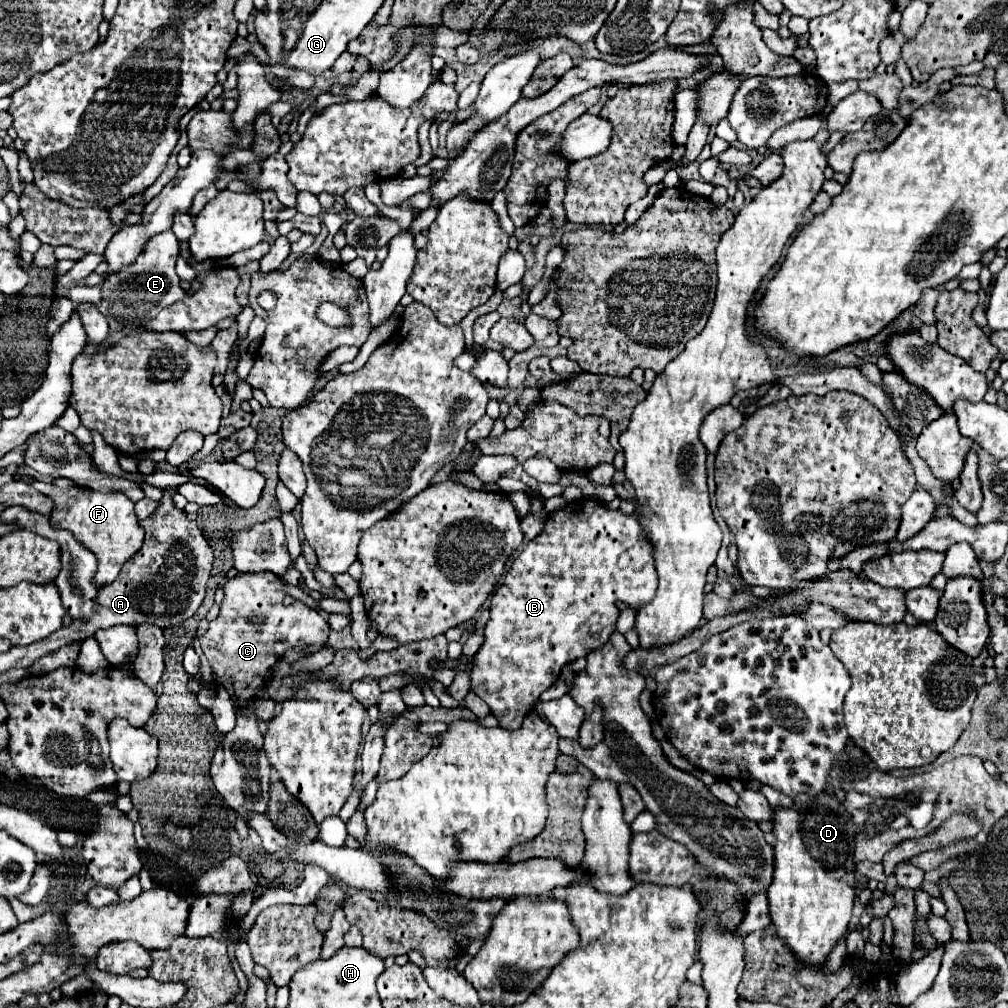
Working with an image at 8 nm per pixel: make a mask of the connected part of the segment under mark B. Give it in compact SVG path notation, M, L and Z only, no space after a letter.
M582 497L548 515L542 533L526 543L506 573L502 587L490 597L490 619L484 627L484 643L474 657L472 691L488 703L504 729L520 727L542 691L558 679L564 665L586 657L610 639L616 631L620 605L640 609L654 599L658 577L652 555L654 545L642 535L634 513L626 515L620 509L608 509L598 499Z

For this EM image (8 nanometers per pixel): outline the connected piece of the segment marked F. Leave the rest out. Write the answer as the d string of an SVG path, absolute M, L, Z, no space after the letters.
M36 481L34 483L38 491L50 495L54 501L54 511L50 515L52 525L70 529L78 541L82 541L96 557L98 557L98 571L94 575L96 585L108 585L112 583L124 561L128 561L140 547L144 539L144 531L140 527L140 521L134 511L134 501L128 499L122 491L110 491L100 493L96 489L74 485L62 495L62 489L58 489L54 483Z

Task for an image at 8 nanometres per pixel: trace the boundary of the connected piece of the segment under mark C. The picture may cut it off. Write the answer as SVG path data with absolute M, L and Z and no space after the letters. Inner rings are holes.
M270 571L238 573L236 577L228 579L222 587L224 601L220 615L210 621L208 631L200 637L202 653L214 671L214 683L226 687L236 703L244 703L246 699L254 697L256 689L264 683L270 667L282 657L286 649L306 647L310 653L314 653L326 645L330 631L328 621L322 613L308 613L308 607L300 601L286 607L282 603L286 597L286 585L288 583ZM252 615L264 617L264 627L260 631L248 627L248 619Z

